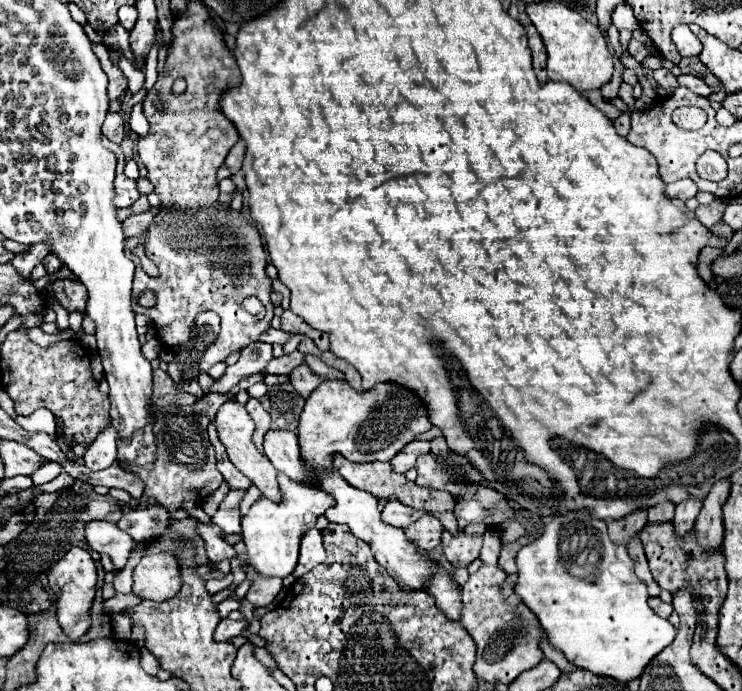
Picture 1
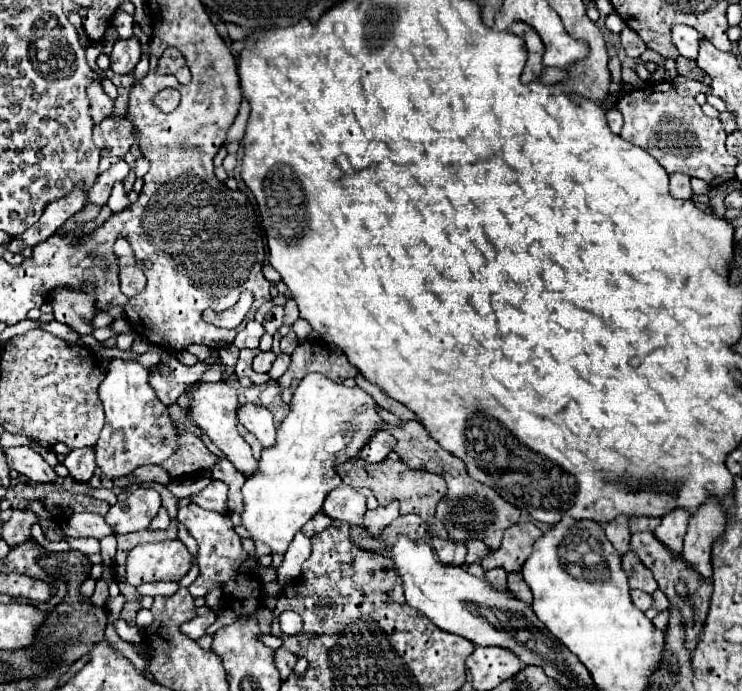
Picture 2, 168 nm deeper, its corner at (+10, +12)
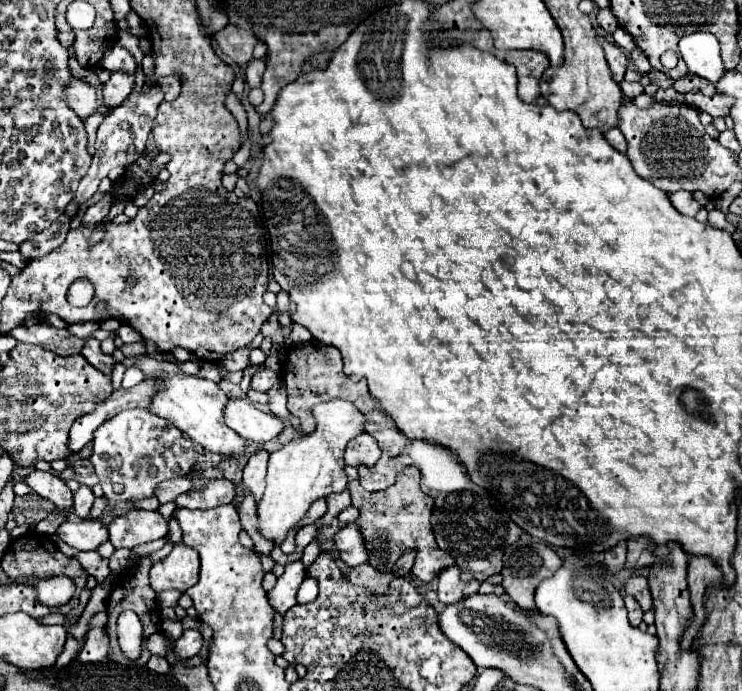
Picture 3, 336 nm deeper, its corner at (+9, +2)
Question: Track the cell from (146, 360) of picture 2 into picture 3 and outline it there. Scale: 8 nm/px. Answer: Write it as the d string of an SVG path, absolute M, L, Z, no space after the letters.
M130 366L130 368L126 368L126 372L124 372L122 386L124 386L124 388L132 388L132 386L136 386L138 382L142 382L144 378L146 378L146 376L144 376L144 372L142 372L140 368Z

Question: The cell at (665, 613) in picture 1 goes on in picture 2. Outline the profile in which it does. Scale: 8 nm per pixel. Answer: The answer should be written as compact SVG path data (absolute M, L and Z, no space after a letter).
M631 590L629 596L631 596L631 602L633 602L641 612L645 612L645 610L651 608L651 600L653 600L651 594L645 594L645 592L641 592L641 590Z

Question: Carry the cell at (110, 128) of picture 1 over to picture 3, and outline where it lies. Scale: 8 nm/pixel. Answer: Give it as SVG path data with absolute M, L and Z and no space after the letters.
M72 78L68 88L66 88L66 102L68 106L82 118L86 120L88 116L92 116L98 108L98 92L94 86L90 86L88 82L76 80Z

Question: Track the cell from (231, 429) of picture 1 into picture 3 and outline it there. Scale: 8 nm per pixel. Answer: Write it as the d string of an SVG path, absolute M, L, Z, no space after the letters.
M160 374L160 378L164 380L164 386L158 390L150 404L150 410L154 414L170 420L178 430L186 432L192 438L192 442L200 444L206 452L214 452L236 460L244 458L244 440L224 422L224 408L228 396L218 388L216 382L186 374Z

